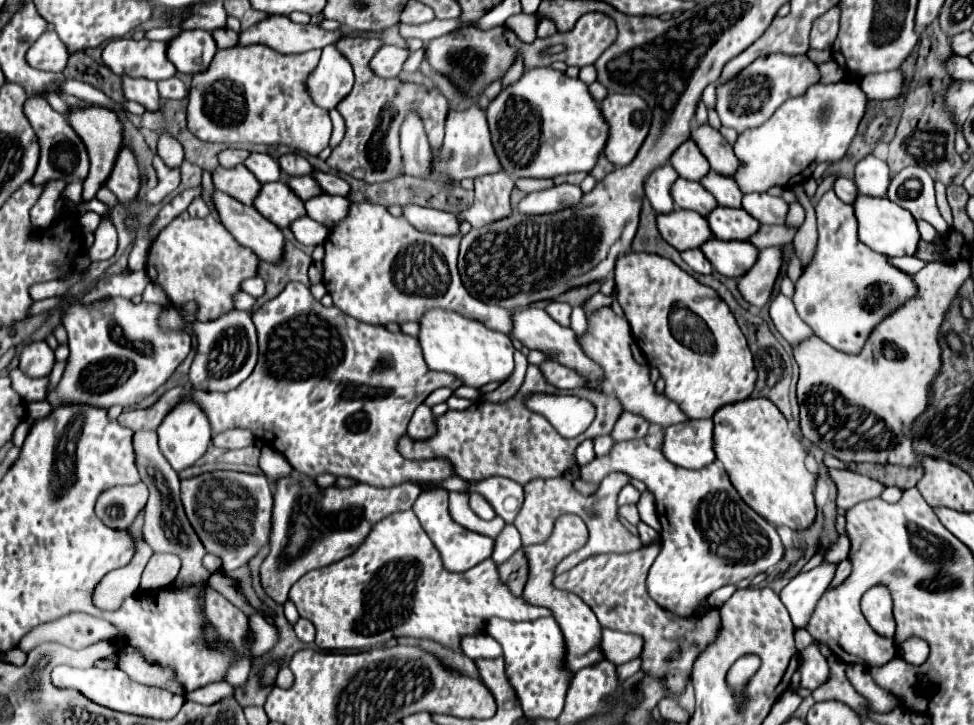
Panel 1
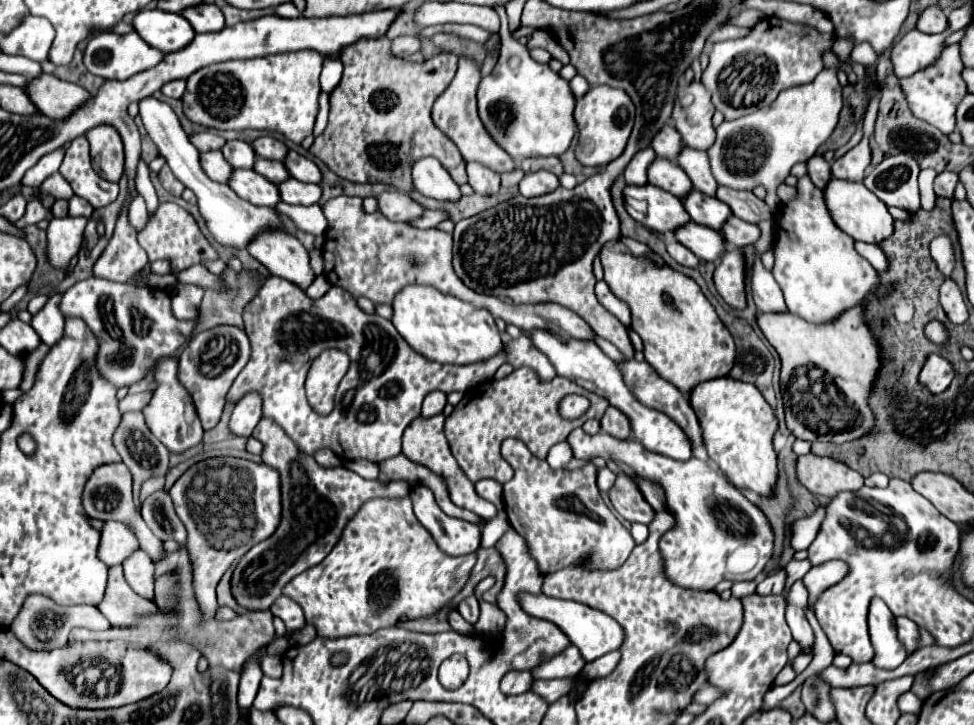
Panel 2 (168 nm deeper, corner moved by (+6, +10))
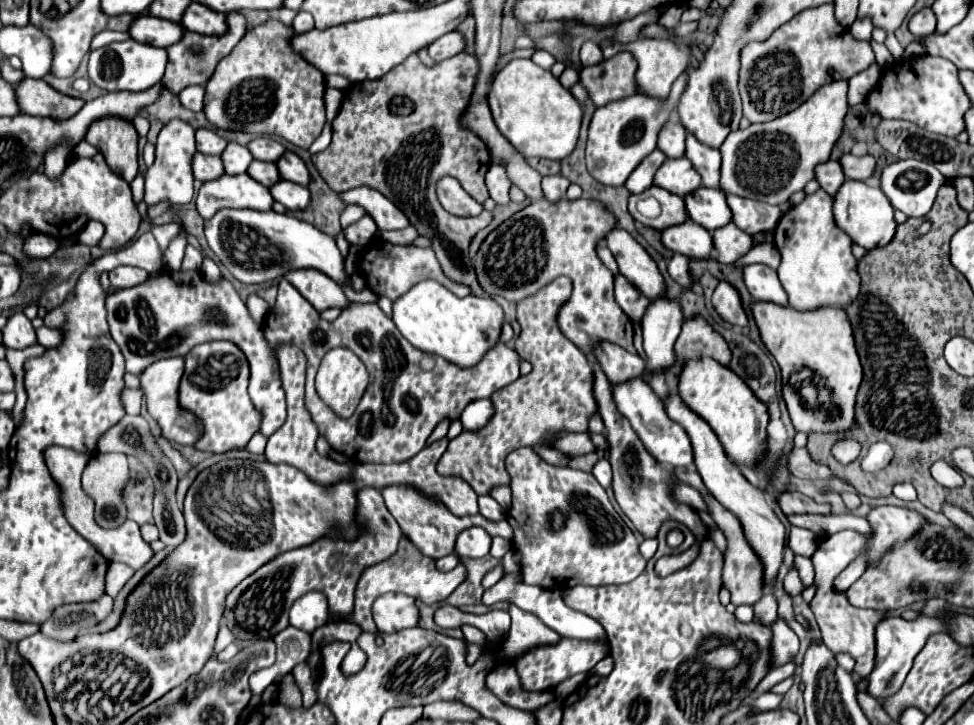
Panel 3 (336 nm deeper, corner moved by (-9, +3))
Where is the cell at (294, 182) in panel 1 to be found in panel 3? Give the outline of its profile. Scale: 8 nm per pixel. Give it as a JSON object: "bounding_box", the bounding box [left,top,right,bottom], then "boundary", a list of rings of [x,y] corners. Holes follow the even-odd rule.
{"bounding_box":[248,161,280,187],"boundary":[[[252,161],[252,165],[248,167],[248,175],[252,179],[256,179],[258,183],[266,185],[266,187],[274,185],[276,181],[280,181],[276,165],[274,163],[264,163],[264,161]]]}

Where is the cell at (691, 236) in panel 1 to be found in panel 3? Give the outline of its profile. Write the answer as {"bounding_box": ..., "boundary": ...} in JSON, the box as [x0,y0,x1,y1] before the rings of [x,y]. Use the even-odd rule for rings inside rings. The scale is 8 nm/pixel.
{"bounding_box":[628,185,688,231],"boundary":[[[652,185],[650,189],[646,189],[646,191],[644,191],[642,195],[638,195],[638,197],[632,195],[628,209],[630,209],[630,215],[632,215],[636,221],[644,223],[646,227],[658,229],[658,231],[662,231],[662,229],[666,229],[666,227],[672,227],[672,225],[680,225],[680,223],[684,223],[684,221],[688,219],[688,215],[686,215],[686,205],[684,205],[682,197],[678,197],[678,195],[674,195],[674,193],[666,191],[666,189],[660,189],[660,187],[656,187],[656,185]],[[642,197],[656,197],[656,199],[658,199],[660,209],[662,209],[658,217],[648,219],[648,217],[644,217],[644,215],[636,209],[636,203],[638,203]]]}

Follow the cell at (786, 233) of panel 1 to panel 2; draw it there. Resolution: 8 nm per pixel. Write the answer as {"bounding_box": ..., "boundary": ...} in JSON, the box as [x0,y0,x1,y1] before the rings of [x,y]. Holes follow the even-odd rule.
{"bounding_box":[721,216,761,248],"boundary":[[[731,216],[727,220],[727,224],[723,224],[721,234],[727,240],[727,244],[735,244],[735,246],[743,248],[743,246],[755,244],[757,236],[761,236],[761,230],[757,224],[751,224],[751,222],[737,218],[737,216]]]}

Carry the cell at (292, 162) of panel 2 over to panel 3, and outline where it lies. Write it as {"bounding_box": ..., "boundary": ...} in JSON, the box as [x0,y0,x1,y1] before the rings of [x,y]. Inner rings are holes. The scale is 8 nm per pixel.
{"bounding_box":[276,151,310,185],"boundary":[[[286,151],[280,157],[280,161],[276,161],[276,167],[278,167],[280,179],[300,183],[300,185],[308,185],[308,181],[310,181],[310,175],[308,175],[308,169],[306,169],[304,161],[292,151]]]}

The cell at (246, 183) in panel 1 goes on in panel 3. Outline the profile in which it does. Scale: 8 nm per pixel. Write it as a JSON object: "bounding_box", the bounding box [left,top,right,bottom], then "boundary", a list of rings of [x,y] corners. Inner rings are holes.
{"bounding_box":[192,153,224,181],"boundary":[[[196,153],[196,157],[192,157],[192,175],[198,181],[214,181],[224,173],[222,167],[222,159],[216,155],[204,155],[204,153]]]}

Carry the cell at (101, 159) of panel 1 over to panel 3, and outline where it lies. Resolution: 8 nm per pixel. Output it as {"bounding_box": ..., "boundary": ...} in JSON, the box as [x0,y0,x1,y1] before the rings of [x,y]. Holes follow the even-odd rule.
{"bounding_box":[14,77,84,121],"boundary":[[[24,77],[24,81],[20,81],[20,85],[14,87],[14,91],[16,103],[20,105],[20,111],[26,115],[52,117],[56,121],[62,121],[74,117],[84,105],[82,99],[62,95],[42,79]]]}

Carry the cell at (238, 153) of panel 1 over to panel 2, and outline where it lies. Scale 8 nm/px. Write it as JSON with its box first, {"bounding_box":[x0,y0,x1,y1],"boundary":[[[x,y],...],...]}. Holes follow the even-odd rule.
{"bounding_box":[191,132,227,152],"boundary":[[[199,132],[191,136],[191,142],[197,146],[199,152],[211,152],[211,150],[221,150],[221,146],[225,146],[227,140],[213,132]]]}

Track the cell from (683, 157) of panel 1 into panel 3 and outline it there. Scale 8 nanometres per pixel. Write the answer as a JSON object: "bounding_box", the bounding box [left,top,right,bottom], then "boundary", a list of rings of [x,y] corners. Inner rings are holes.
{"bounding_box":[658,121,686,159],"boundary":[[[666,121],[658,133],[658,149],[666,153],[666,157],[676,159],[684,155],[684,139],[686,129],[678,121]]]}

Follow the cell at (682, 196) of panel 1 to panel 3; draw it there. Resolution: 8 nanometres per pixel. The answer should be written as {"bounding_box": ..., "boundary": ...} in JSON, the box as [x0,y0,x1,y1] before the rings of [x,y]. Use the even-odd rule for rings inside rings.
{"bounding_box":[654,157,702,197],"boundary":[[[686,157],[666,159],[654,177],[654,185],[666,191],[672,191],[674,195],[680,195],[680,197],[698,189],[700,183],[702,183],[702,177]]]}

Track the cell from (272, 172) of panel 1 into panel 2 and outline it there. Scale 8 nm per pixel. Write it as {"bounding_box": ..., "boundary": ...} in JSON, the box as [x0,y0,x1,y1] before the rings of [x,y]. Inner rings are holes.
{"bounding_box":[221,140,257,170],"boundary":[[[231,140],[231,142],[227,142],[221,152],[223,152],[225,160],[233,168],[249,170],[249,168],[253,168],[253,162],[257,160],[257,154],[255,154],[253,146],[249,142],[243,142],[243,140]]]}

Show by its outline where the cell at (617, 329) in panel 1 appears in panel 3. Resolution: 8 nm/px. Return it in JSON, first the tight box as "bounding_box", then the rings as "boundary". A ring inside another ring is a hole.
{"bounding_box":[666,395,786,587],"boundary":[[[672,395],[668,405],[666,405],[666,413],[672,421],[676,421],[678,425],[684,427],[684,431],[688,433],[692,447],[694,447],[694,465],[708,489],[708,493],[720,501],[724,505],[724,509],[732,511],[732,515],[740,521],[740,525],[744,525],[744,537],[748,537],[748,545],[752,545],[752,549],[756,549],[756,555],[760,557],[760,563],[764,565],[764,587],[768,587],[780,571],[782,565],[782,549],[784,549],[784,541],[786,541],[786,531],[782,527],[782,523],[778,521],[778,517],[774,515],[774,511],[770,509],[770,505],[766,503],[762,491],[758,487],[754,487],[738,469],[736,463],[732,463],[728,459],[728,455],[724,453],[718,437],[714,435],[714,431],[710,429],[710,425],[704,425],[704,419],[700,419],[694,411],[690,411],[682,399],[678,395]]]}

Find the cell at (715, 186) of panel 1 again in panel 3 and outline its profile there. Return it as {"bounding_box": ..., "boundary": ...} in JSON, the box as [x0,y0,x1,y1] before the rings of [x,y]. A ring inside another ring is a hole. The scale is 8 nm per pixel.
{"bounding_box":[686,133,720,189],"boundary":[[[690,133],[686,137],[686,157],[702,175],[702,185],[718,189],[720,185],[720,151],[702,145]]]}

